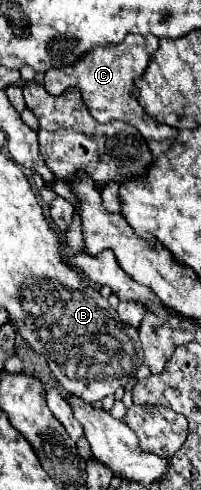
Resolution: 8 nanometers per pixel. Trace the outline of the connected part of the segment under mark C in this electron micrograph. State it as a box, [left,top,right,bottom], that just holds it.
[43,35,177,157]

